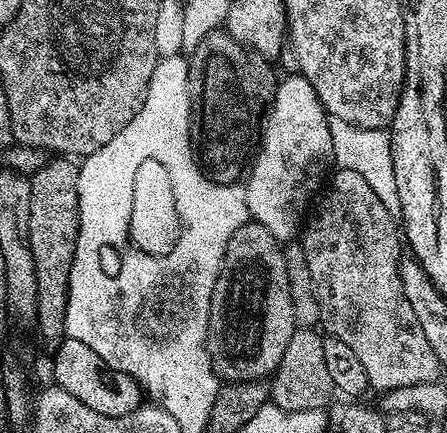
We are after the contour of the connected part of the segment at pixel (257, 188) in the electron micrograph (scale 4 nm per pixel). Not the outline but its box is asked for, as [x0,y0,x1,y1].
[244,73,334,241]

